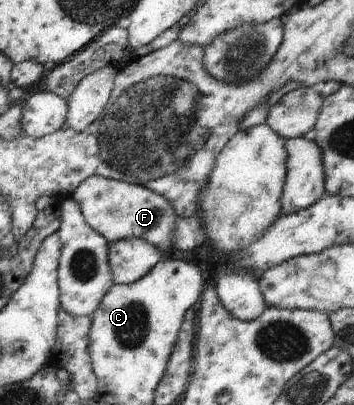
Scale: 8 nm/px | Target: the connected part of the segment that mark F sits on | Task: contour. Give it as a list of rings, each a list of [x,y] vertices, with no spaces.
[[[92,175],[79,184],[71,197],[79,205],[87,225],[97,230],[108,242],[143,239],[159,249],[164,257],[175,250],[171,247],[171,235],[177,215],[163,195],[139,184]]]

